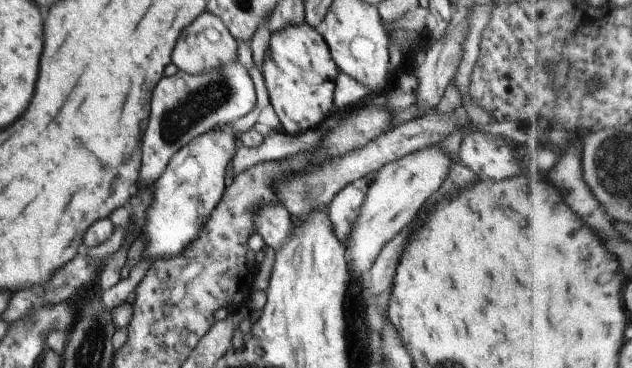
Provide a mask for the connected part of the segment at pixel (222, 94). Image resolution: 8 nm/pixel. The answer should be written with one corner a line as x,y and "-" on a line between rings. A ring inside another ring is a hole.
237,57
234,62
197,75
191,75
180,70
172,77
164,77
158,83
158,89
154,89
154,95
152,95
152,101
150,101
150,105
152,105
150,121
148,121
148,127
144,131
144,137
142,137
142,165
134,187
135,190
138,188
152,188
158,177
164,172
172,155
175,155
192,139
204,133
217,128
232,126
241,117
250,113
256,107
256,103
256,91
250,73
237,60

